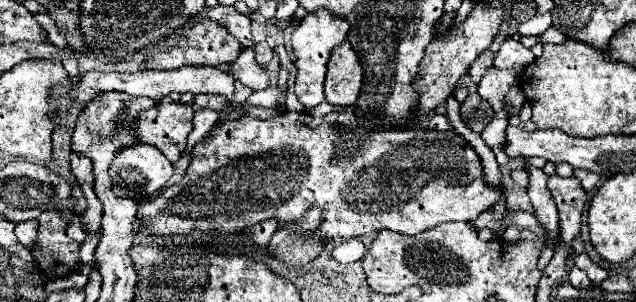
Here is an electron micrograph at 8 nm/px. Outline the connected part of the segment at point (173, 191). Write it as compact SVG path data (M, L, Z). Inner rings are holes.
M283 112L271 120L241 116L239 120L221 122L215 136L201 140L193 148L191 164L187 174L183 174L183 180L167 186L155 200L139 204L137 216L143 218L143 232L181 236L191 234L193 230L215 228L219 234L235 234L245 226L253 226L267 218L289 224L291 220L301 218L311 204L319 204L325 210L325 216L315 234L325 240L357 238L383 228L415 236L451 220L473 222L479 214L491 210L503 196L503 188L489 188L485 184L481 158L457 132L437 132L429 128L383 130L371 134L365 148L353 158L341 158L333 150L333 144L341 142L333 130L333 124L305 112Z

